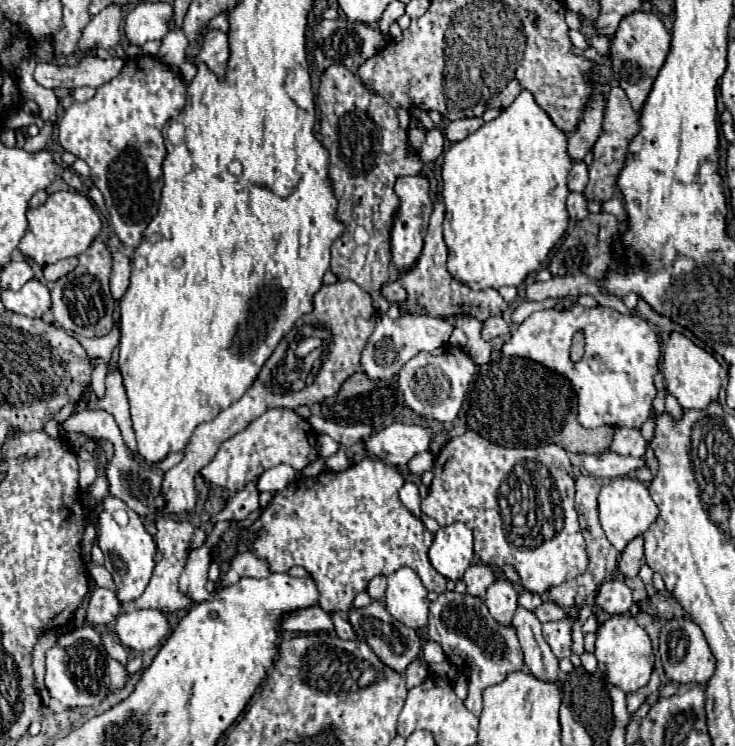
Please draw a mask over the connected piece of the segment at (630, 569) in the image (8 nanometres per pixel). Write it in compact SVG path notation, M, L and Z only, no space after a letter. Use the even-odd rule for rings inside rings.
M637 536L635 540L631 540L625 548L625 552L621 554L619 560L619 572L625 574L627 578L635 578L641 570L641 566L645 564L645 554L643 554L643 536Z

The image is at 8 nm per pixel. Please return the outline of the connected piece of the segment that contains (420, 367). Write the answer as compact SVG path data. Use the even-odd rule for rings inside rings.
M447 344L437 348L435 352L419 352L401 368L397 376L399 388L403 390L405 396L405 404L413 412L417 412L423 418L433 418L437 422L449 424L451 420L457 418L475 372L477 364L465 354L465 350Z

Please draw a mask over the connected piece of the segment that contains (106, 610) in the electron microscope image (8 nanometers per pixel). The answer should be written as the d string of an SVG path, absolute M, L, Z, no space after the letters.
M97 587L91 595L87 612L85 612L85 622L101 628L111 624L121 612L121 606L115 594L106 588Z

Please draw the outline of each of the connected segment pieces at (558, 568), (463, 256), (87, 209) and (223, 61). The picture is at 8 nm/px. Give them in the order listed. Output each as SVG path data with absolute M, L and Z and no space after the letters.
M469 430L463 436L451 438L441 448L439 456L435 456L433 474L435 478L429 486L429 494L421 502L421 510L435 518L439 526L449 526L453 522L467 524L475 536L475 554L483 564L513 564L521 576L523 588L539 596L587 570L589 554L577 522L573 468L561 446L547 444L537 448L507 448L489 442L475 430Z
M521 92L515 98L515 102L501 112L499 118L483 124L477 132L469 134L465 140L455 142L447 150L447 154L443 158L443 170L441 170L441 176L443 176L443 192L441 194L443 194L445 206L447 206L445 222L443 222L443 238L445 238L445 244L449 248L449 258L447 258L449 274L455 276L457 282L461 282L461 284L465 284L473 290L485 290L485 288L499 290L501 286L519 286L519 284L523 284L525 278L541 266L541 262L547 258L549 250L557 244L557 240L567 230L569 216L567 216L567 210L565 210L565 200L569 196L569 190L567 190L569 170L571 170L571 160L567 156L567 150L565 150L565 134L553 126L549 116L535 104L535 100L529 92Z
M73 190L55 192L47 198L45 204L29 208L27 220L29 228L25 238L19 242L19 252L39 266L47 266L69 256L79 256L101 230L101 218L93 208L91 200L85 194Z
M209 24L203 26L203 42L201 50L193 58L195 66L205 64L219 80L225 80L227 72L227 60L231 56L229 50L229 36L217 28L211 28Z

